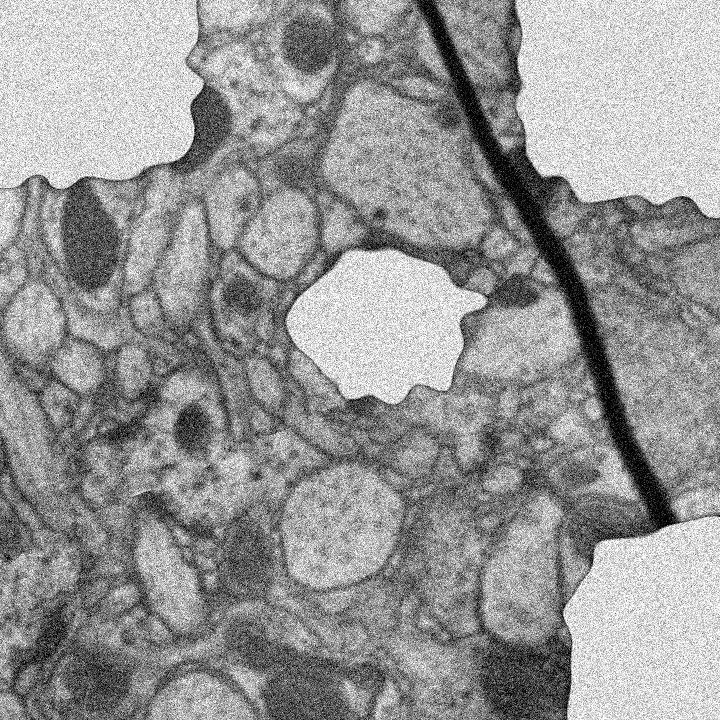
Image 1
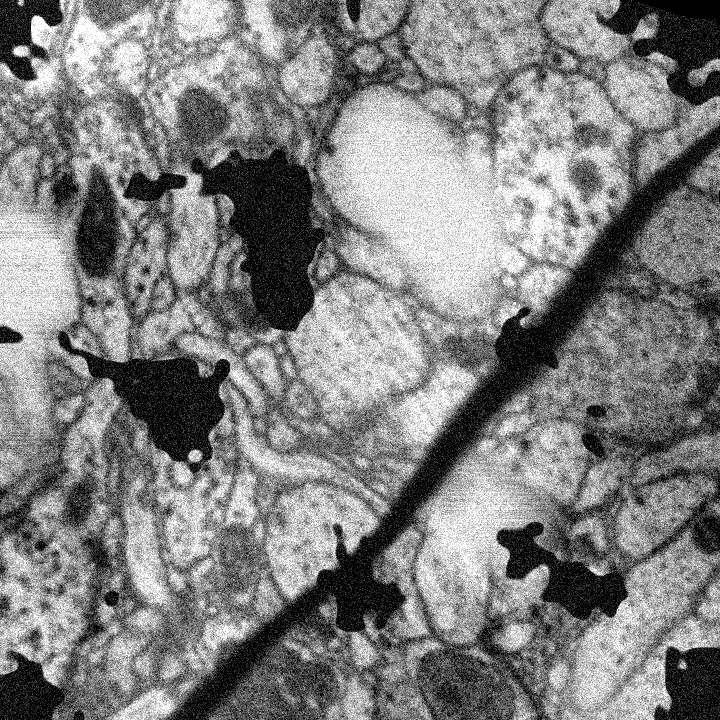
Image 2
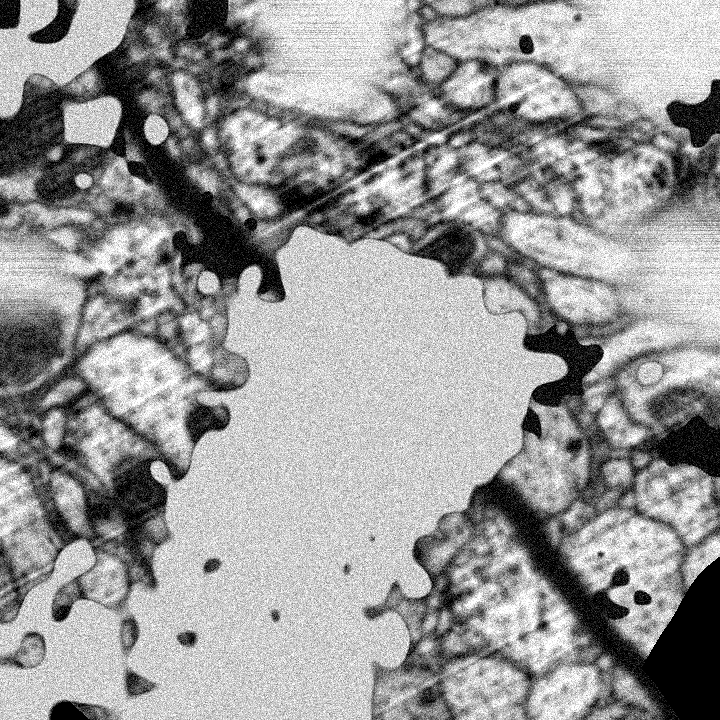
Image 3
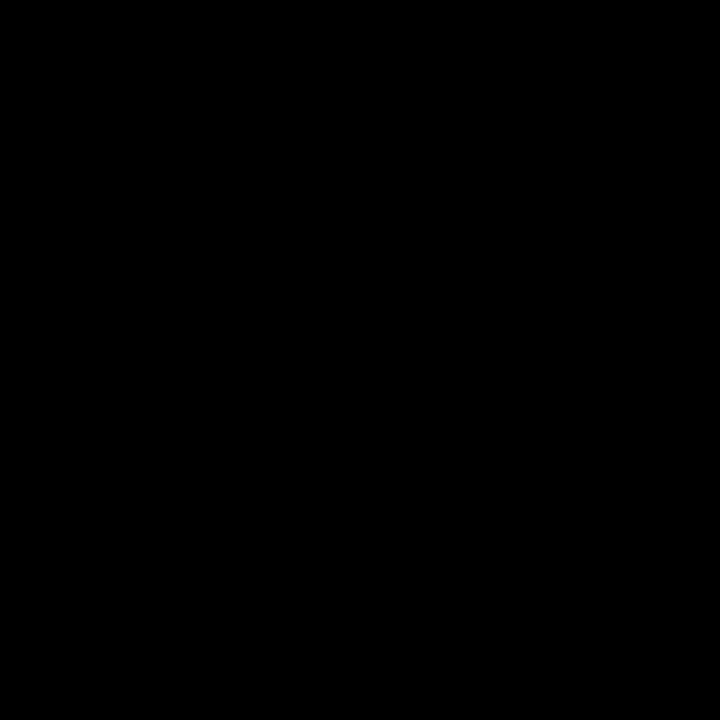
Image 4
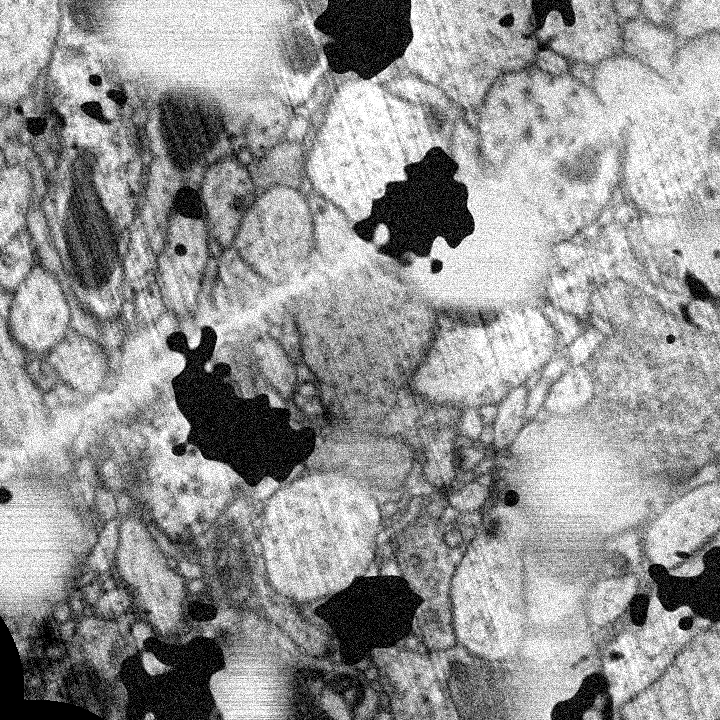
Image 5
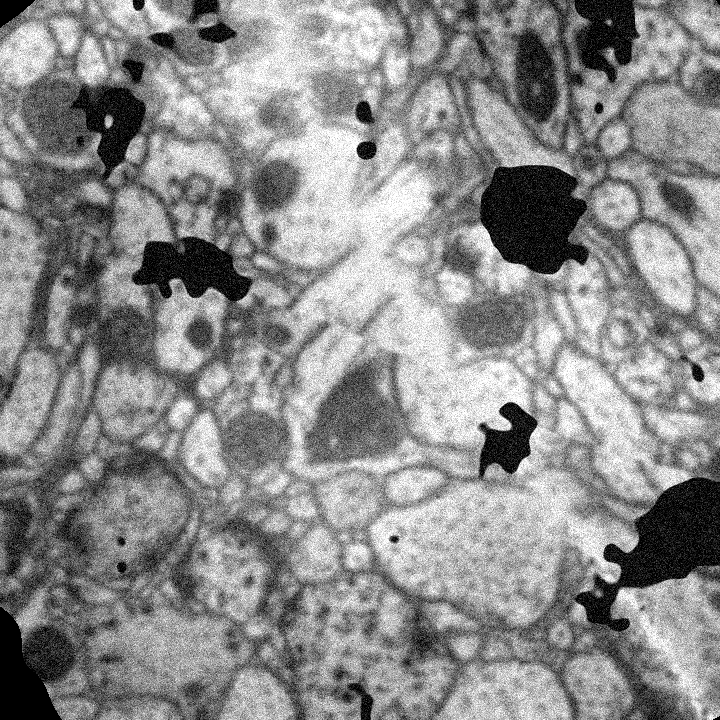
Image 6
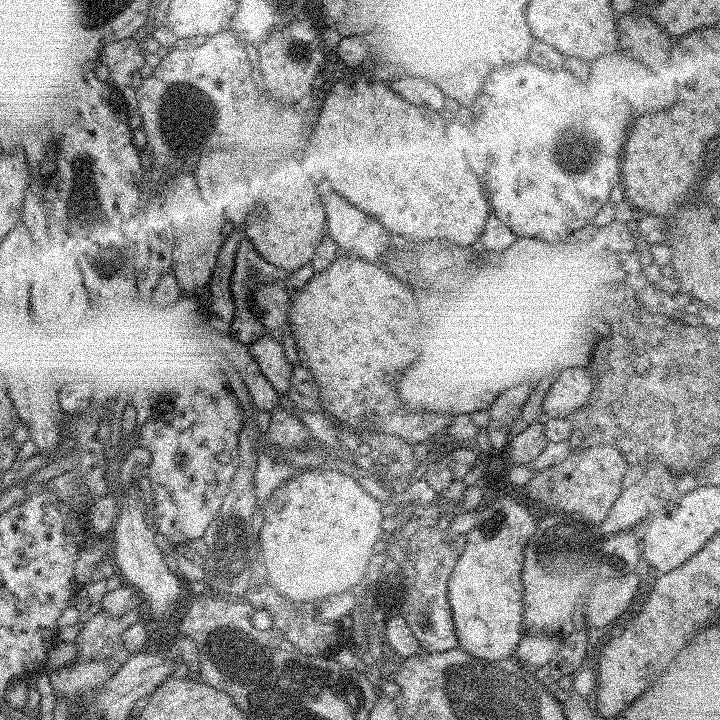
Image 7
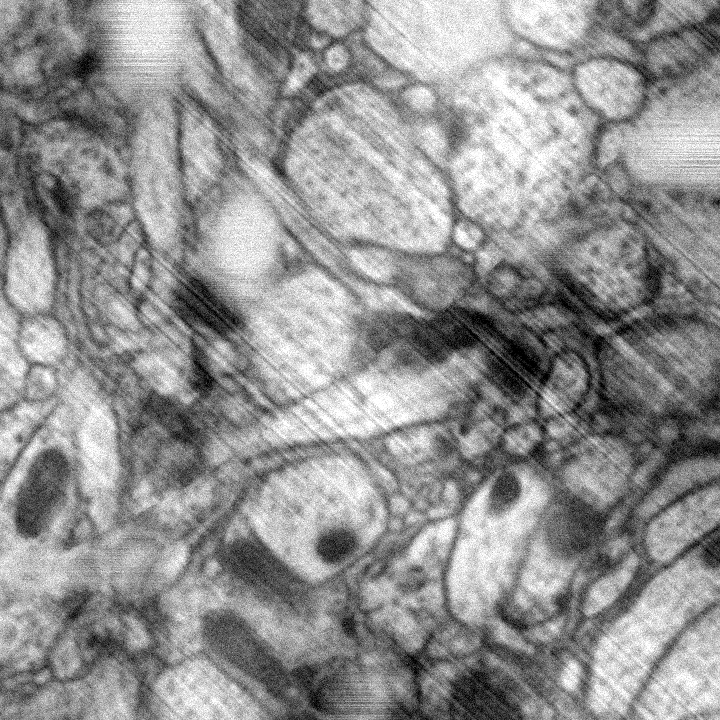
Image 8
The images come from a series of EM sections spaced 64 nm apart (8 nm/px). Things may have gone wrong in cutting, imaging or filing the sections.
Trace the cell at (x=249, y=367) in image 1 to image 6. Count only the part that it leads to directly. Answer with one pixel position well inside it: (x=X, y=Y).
(x=455, y=285)

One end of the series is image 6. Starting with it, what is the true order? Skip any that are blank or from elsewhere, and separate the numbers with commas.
6, 8, 3, 2, 7, 5, 1

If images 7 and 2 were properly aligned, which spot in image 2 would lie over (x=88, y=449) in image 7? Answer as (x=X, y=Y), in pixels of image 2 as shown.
(x=91, y=464)

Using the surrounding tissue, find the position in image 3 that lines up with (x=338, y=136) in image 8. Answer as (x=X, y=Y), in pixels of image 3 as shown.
(x=543, y=446)

